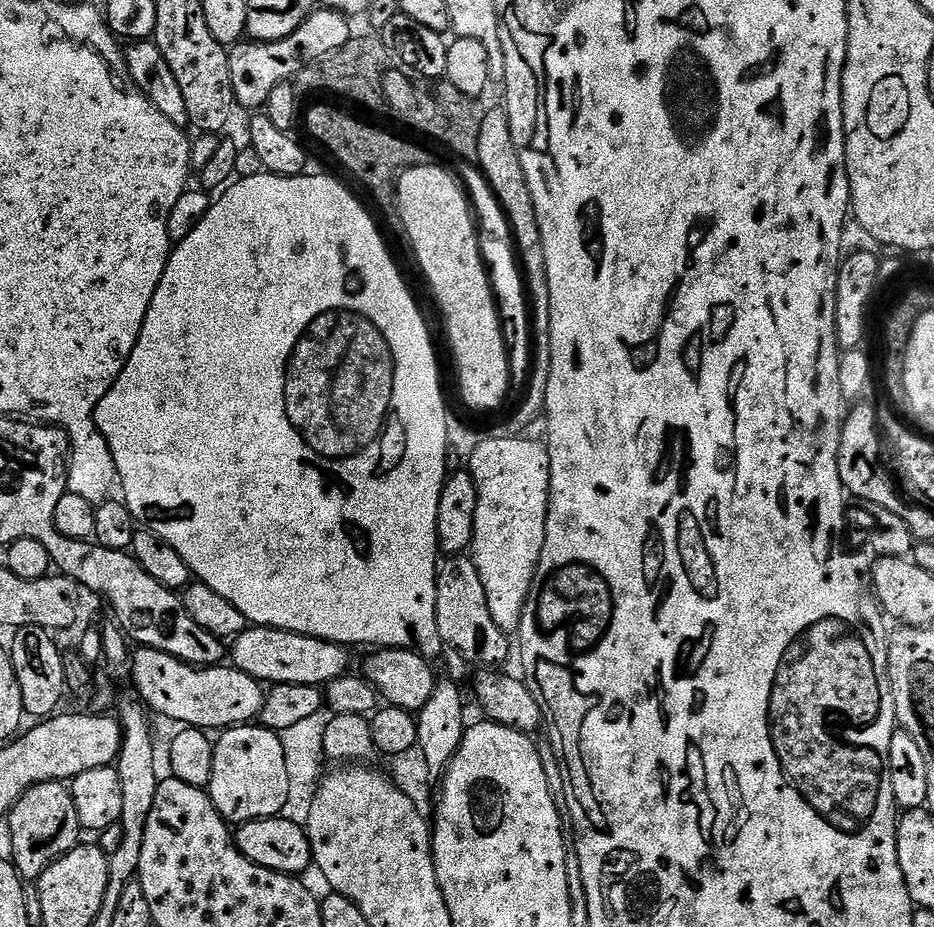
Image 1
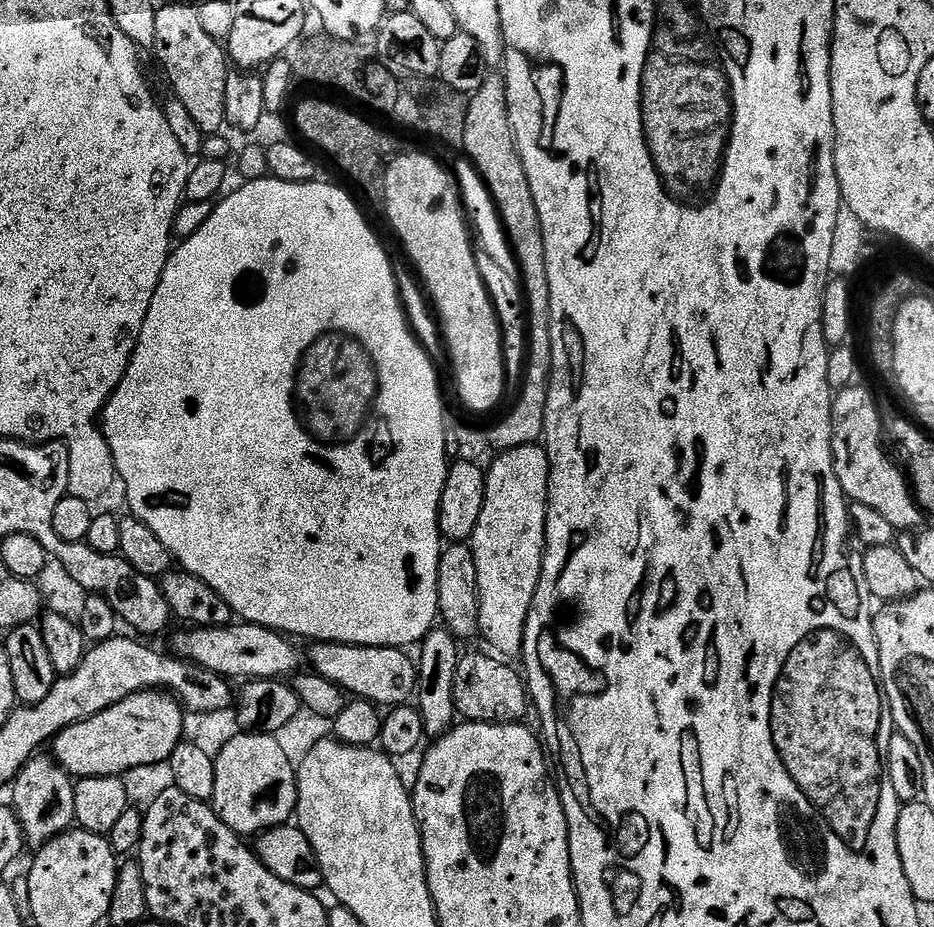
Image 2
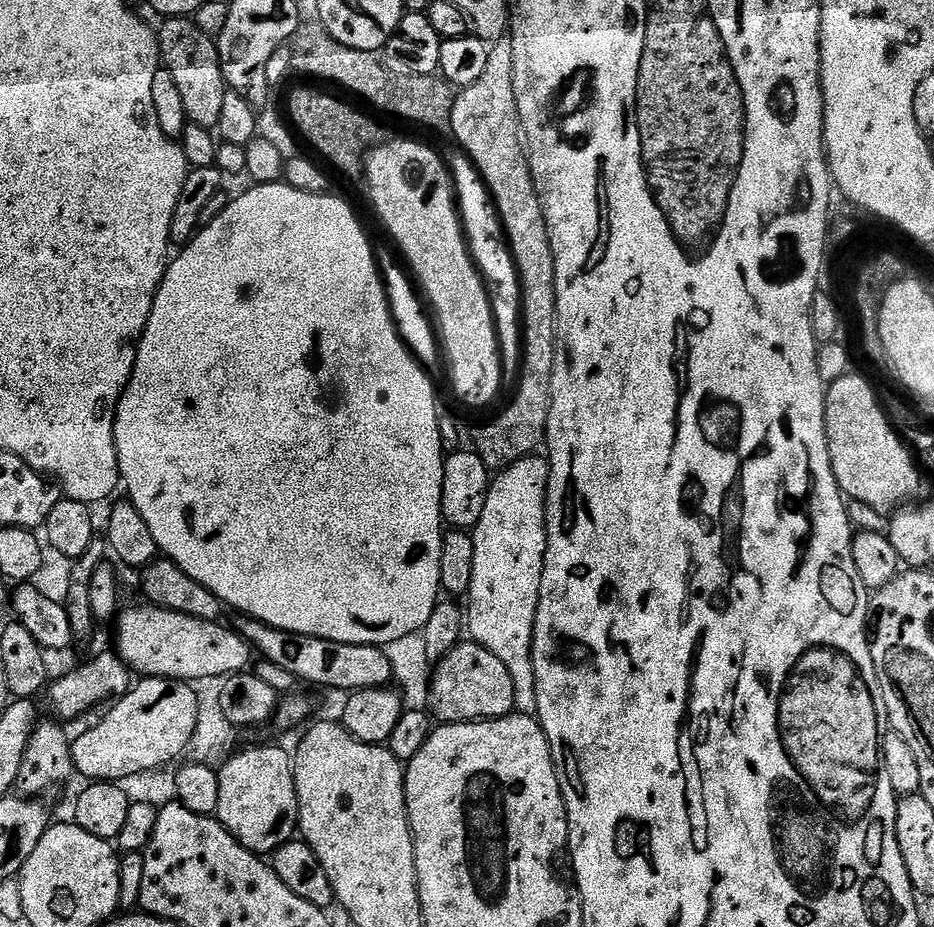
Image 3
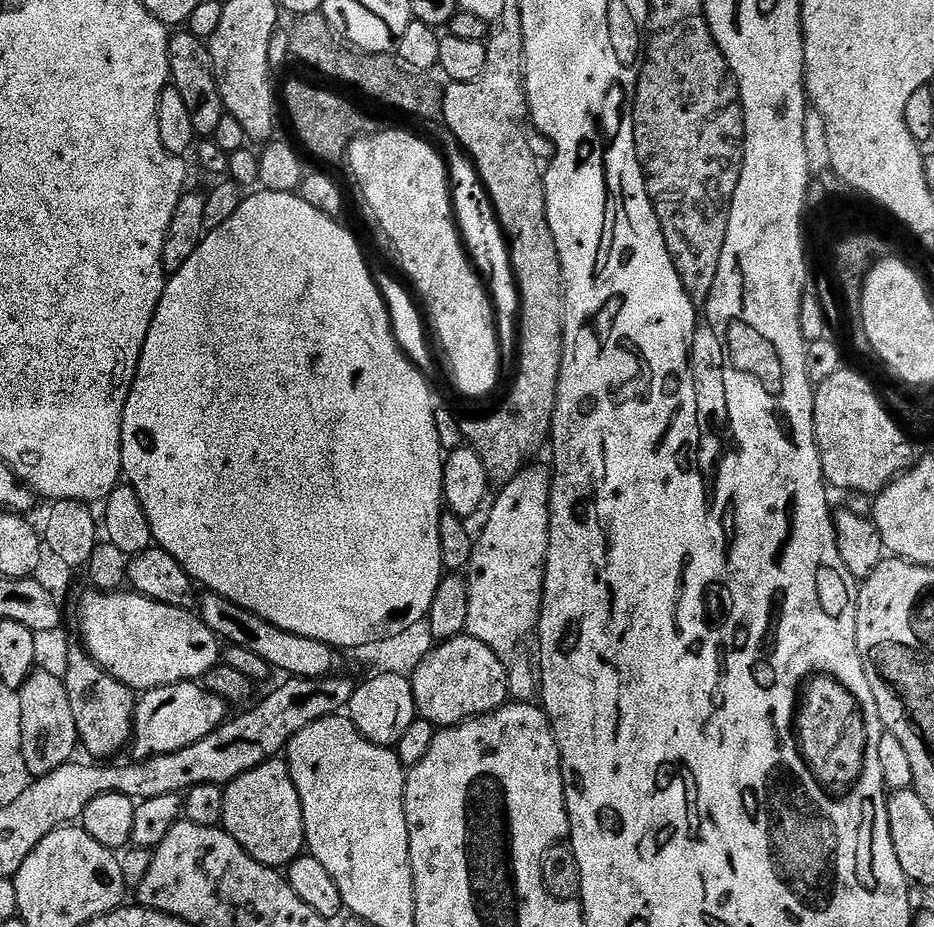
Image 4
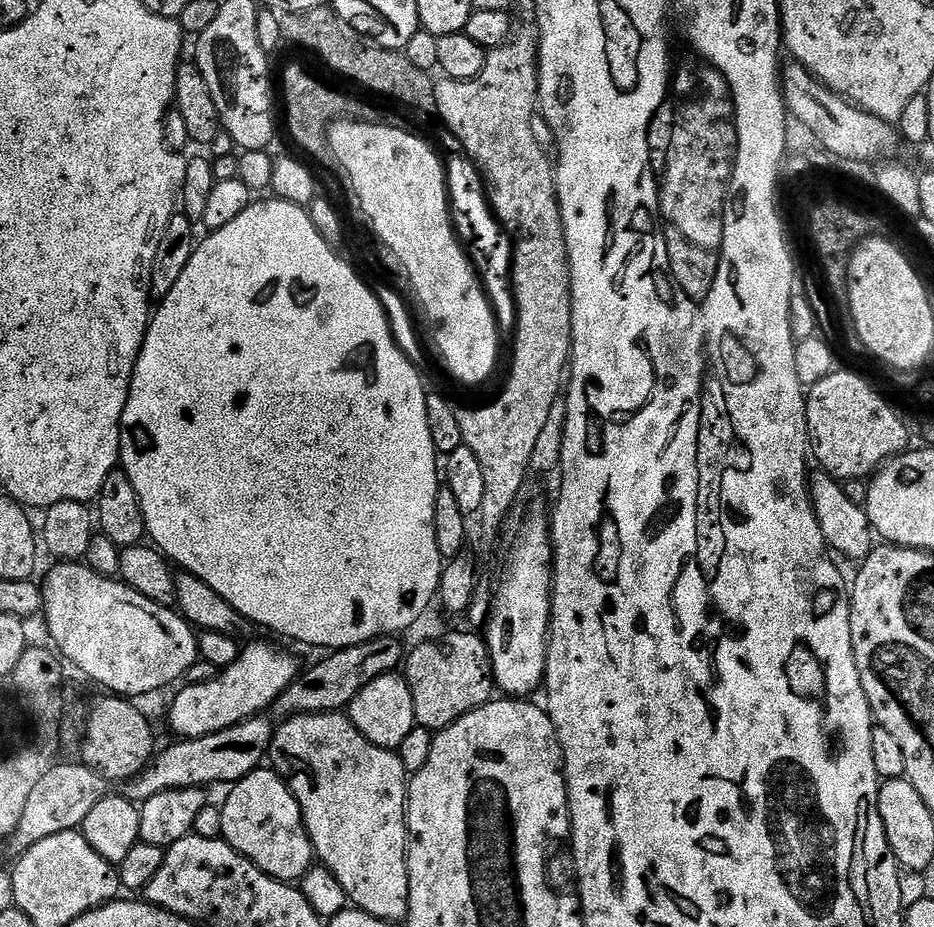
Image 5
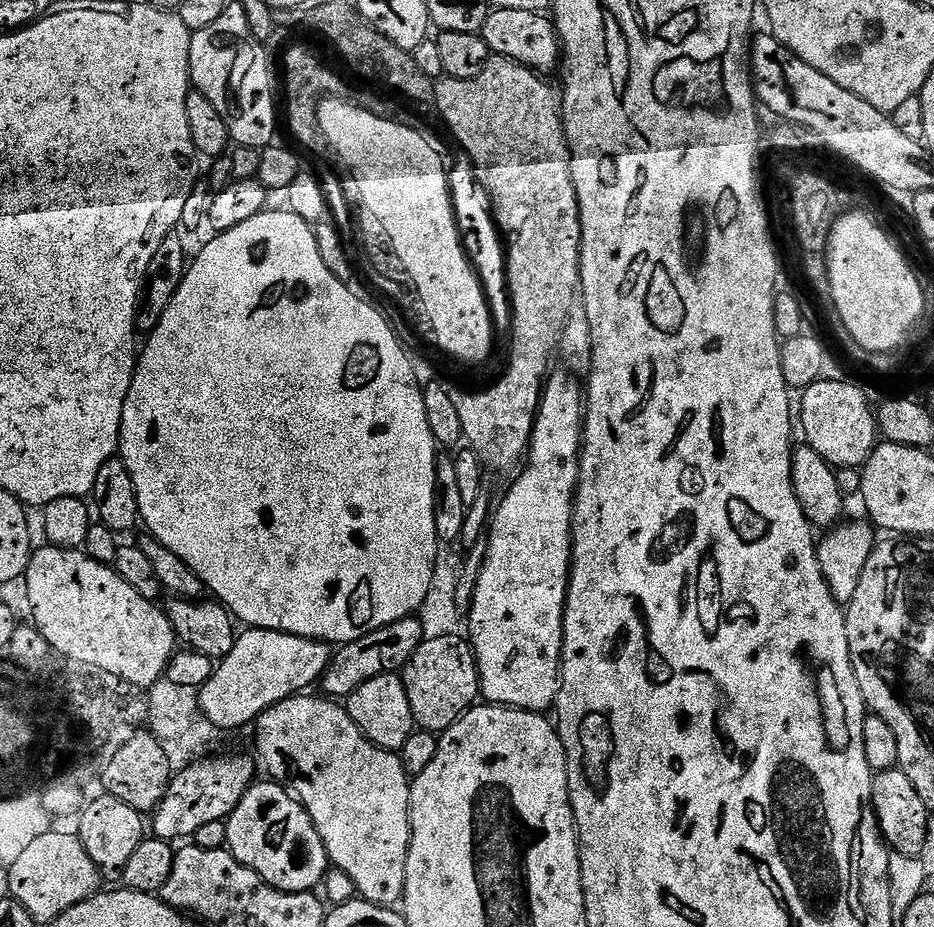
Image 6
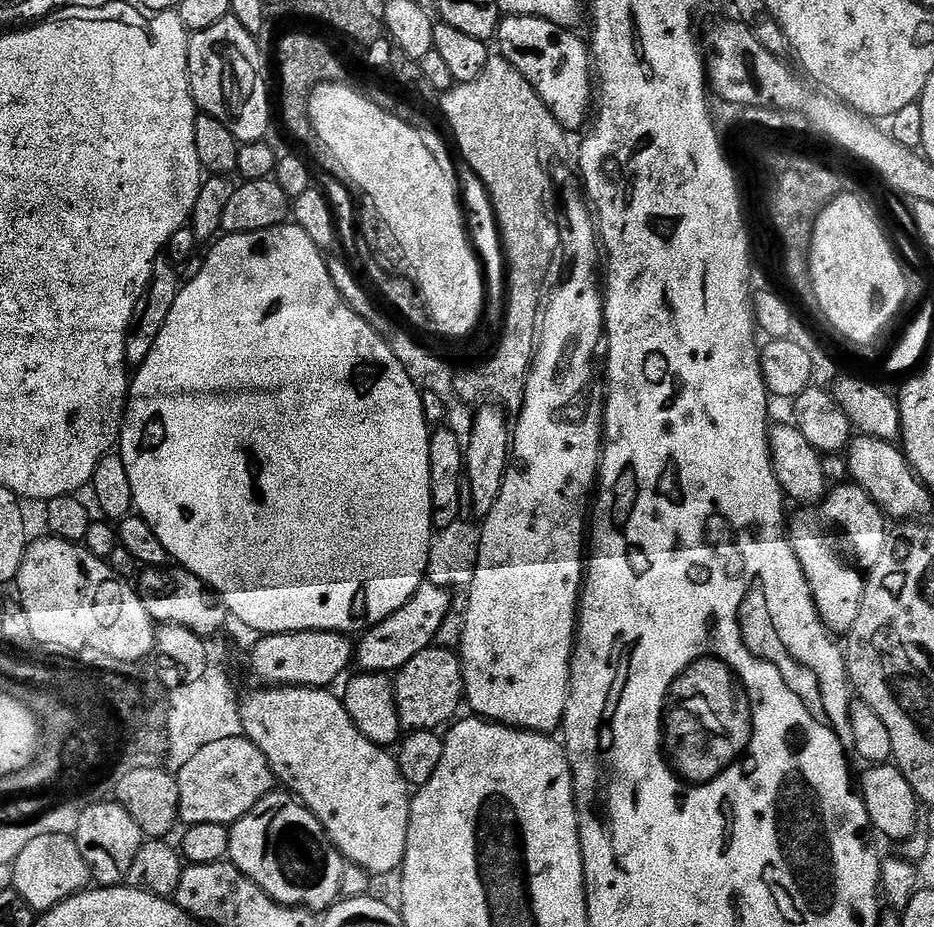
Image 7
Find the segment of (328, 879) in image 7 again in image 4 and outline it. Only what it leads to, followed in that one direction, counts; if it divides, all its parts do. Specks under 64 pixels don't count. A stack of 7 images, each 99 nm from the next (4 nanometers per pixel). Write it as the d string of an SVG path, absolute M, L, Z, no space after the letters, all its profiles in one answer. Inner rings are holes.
M273 758L254 766L224 788L224 831L229 832L260 864L287 869L305 851L304 819L298 790L283 759Z

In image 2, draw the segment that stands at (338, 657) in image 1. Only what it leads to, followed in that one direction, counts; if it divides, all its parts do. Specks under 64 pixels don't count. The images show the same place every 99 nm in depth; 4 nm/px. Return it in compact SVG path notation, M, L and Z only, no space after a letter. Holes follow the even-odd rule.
M236 622L226 628L193 627L180 631L184 632L176 636L175 655L225 678L284 678L300 668L300 656L292 645L295 643L287 635L273 632L263 624Z

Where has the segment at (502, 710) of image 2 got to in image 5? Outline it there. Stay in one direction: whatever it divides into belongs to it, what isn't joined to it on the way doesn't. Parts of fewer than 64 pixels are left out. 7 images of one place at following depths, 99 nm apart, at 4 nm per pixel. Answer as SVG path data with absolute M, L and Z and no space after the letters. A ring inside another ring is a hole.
M449 631L439 640L411 649L406 656L406 668L407 664L406 679L410 694L414 694L414 714L421 728L449 728L458 718L493 699L492 659L483 635Z

